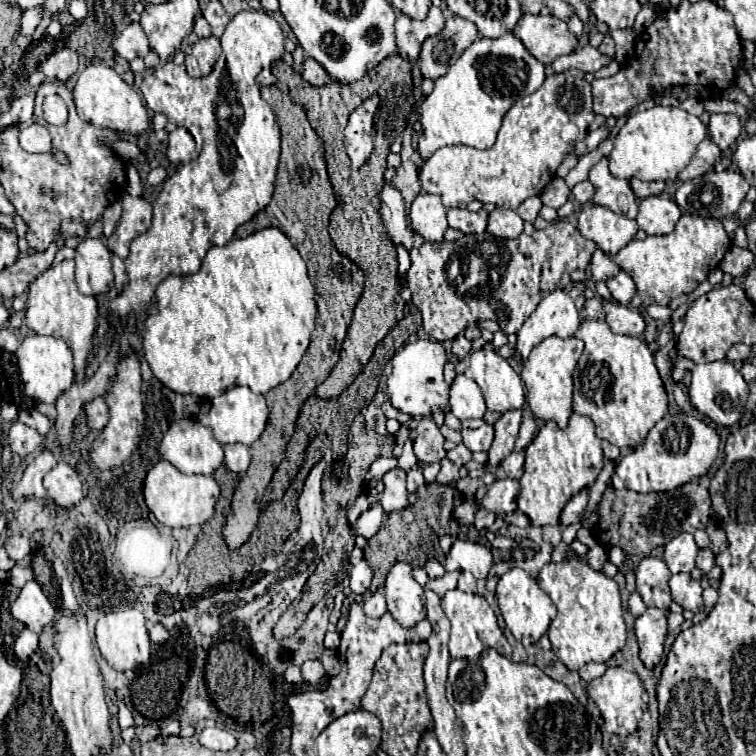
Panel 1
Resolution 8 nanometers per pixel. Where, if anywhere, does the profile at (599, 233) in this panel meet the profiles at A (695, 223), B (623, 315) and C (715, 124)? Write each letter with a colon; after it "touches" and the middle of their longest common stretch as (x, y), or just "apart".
A: touches (623, 246)
B: apart
C: apart

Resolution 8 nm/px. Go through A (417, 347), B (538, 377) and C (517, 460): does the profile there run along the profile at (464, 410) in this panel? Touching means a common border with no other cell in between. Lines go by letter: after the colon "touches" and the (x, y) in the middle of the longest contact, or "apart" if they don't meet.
A: touches (448, 398)
B: apart
C: apart

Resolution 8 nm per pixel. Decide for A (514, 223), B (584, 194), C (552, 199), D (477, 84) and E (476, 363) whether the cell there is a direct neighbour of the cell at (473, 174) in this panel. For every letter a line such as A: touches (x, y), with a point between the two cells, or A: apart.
A: touches (505, 207)
B: apart
C: touches (547, 185)
D: touches (497, 133)
E: apart

